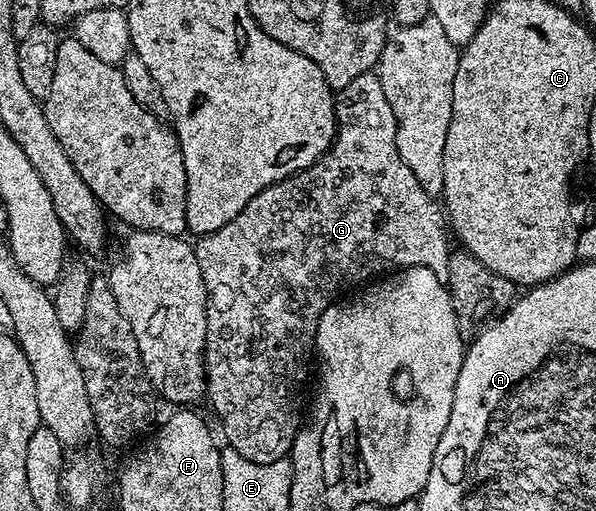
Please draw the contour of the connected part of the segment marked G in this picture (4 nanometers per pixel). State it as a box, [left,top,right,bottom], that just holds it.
[195,72,447,464]

